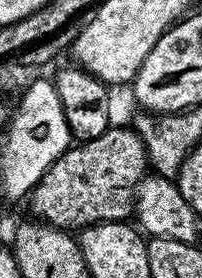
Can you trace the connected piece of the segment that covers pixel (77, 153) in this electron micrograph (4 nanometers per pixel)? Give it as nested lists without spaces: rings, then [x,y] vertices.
[[[111,126],[99,138],[70,146],[39,178],[27,203],[40,223],[53,228],[80,230],[90,224],[125,222],[134,215],[137,187],[149,167],[149,155],[139,134],[129,126]]]

